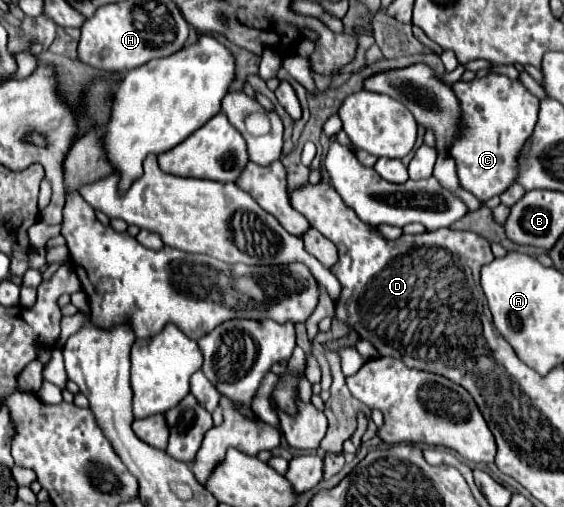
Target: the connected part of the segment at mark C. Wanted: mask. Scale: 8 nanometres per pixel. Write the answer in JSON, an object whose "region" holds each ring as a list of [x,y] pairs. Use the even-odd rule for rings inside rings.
{"region":[[[489,74],[471,82],[459,80],[451,88],[461,106],[461,134],[453,140],[449,156],[457,164],[459,186],[477,196],[481,202],[487,202],[517,182],[517,160],[537,124],[539,100],[519,80],[509,80],[501,74]]]}

